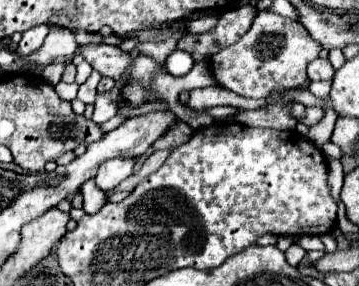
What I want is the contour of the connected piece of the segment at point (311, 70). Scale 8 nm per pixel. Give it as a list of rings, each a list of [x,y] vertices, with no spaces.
[[[315,59],[307,65],[307,75],[309,75],[309,81],[319,81],[319,79],[331,79],[335,73],[333,65],[329,63],[329,59]]]

